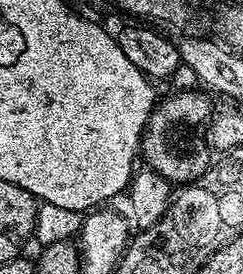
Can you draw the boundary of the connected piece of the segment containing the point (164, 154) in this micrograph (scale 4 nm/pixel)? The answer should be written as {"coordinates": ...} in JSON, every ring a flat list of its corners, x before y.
{"coordinates":[[201,90,181,91,170,93,166,100,159,102,150,121,146,124,146,130,140,144,141,154,146,154,149,170,160,173,165,179,170,180,174,185,186,185,197,180,199,175,203,175,208,169,206,155,198,148,198,143,194,139,203,138,204,131,198,126,205,124,211,118,209,94]]}

